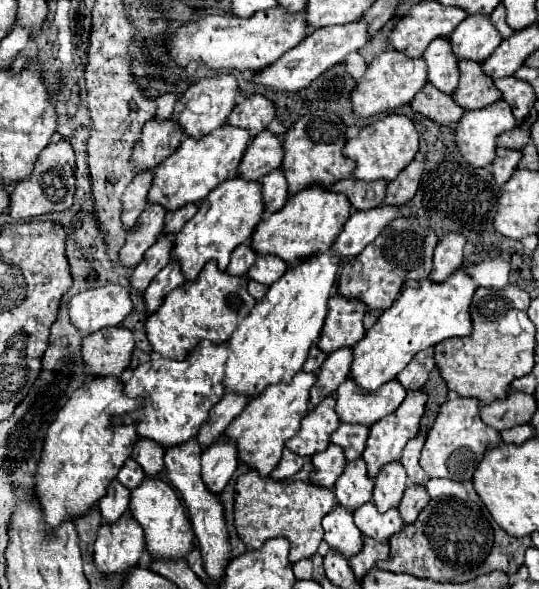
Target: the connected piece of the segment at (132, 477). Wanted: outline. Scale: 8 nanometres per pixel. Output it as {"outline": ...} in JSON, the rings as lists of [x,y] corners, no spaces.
{"outline":[[[127,459],[117,475],[117,481],[123,483],[127,489],[139,487],[143,483],[143,479],[145,479],[145,473],[141,471],[141,467],[137,467],[137,463],[133,463],[133,459]]]}

